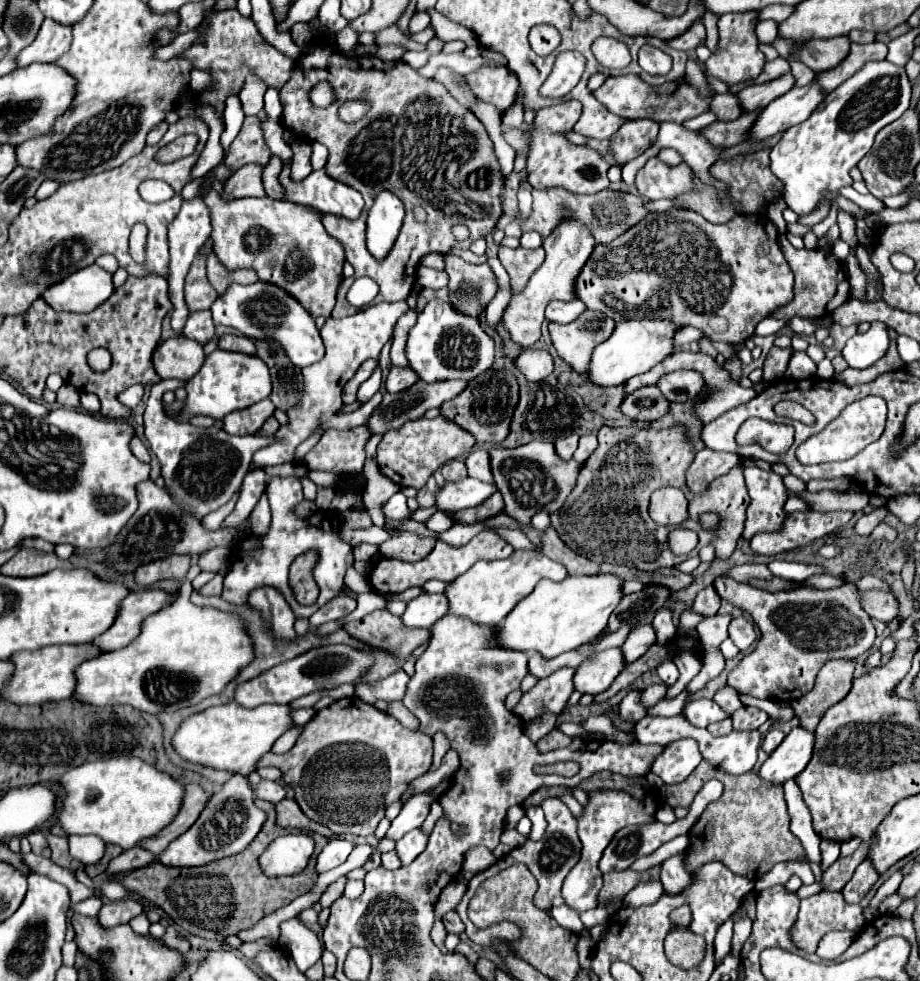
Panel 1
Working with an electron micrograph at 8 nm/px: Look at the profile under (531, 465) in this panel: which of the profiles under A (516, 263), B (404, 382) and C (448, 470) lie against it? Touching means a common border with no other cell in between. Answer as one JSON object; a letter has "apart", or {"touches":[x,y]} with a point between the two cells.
{"A":"apart","B":"apart","C":"apart"}

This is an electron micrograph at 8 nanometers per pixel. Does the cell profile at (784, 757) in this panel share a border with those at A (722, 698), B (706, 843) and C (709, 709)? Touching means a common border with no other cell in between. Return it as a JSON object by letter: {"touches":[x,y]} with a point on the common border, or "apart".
{"A":"apart","B":{"touches":[767,781]},"C":"apart"}

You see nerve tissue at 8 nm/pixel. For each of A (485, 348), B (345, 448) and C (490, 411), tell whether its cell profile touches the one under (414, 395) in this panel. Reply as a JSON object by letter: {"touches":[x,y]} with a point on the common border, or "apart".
{"A":{"touches":[442,380]},"B":{"touches":[368,429]},"C":{"touches":[455,396]}}

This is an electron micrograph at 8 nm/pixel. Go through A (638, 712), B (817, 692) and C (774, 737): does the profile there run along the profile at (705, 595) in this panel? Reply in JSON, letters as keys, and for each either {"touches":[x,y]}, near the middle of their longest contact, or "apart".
{"A":"apart","B":"apart","C":"apart"}

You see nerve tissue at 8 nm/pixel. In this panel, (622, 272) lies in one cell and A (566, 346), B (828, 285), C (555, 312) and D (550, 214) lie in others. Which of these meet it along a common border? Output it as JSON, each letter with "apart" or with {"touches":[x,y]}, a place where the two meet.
{"A":{"touches":[602,314]},"B":{"touches":[791,271]},"C":{"touches":[583,302]},"D":{"touches":[623,232]}}

